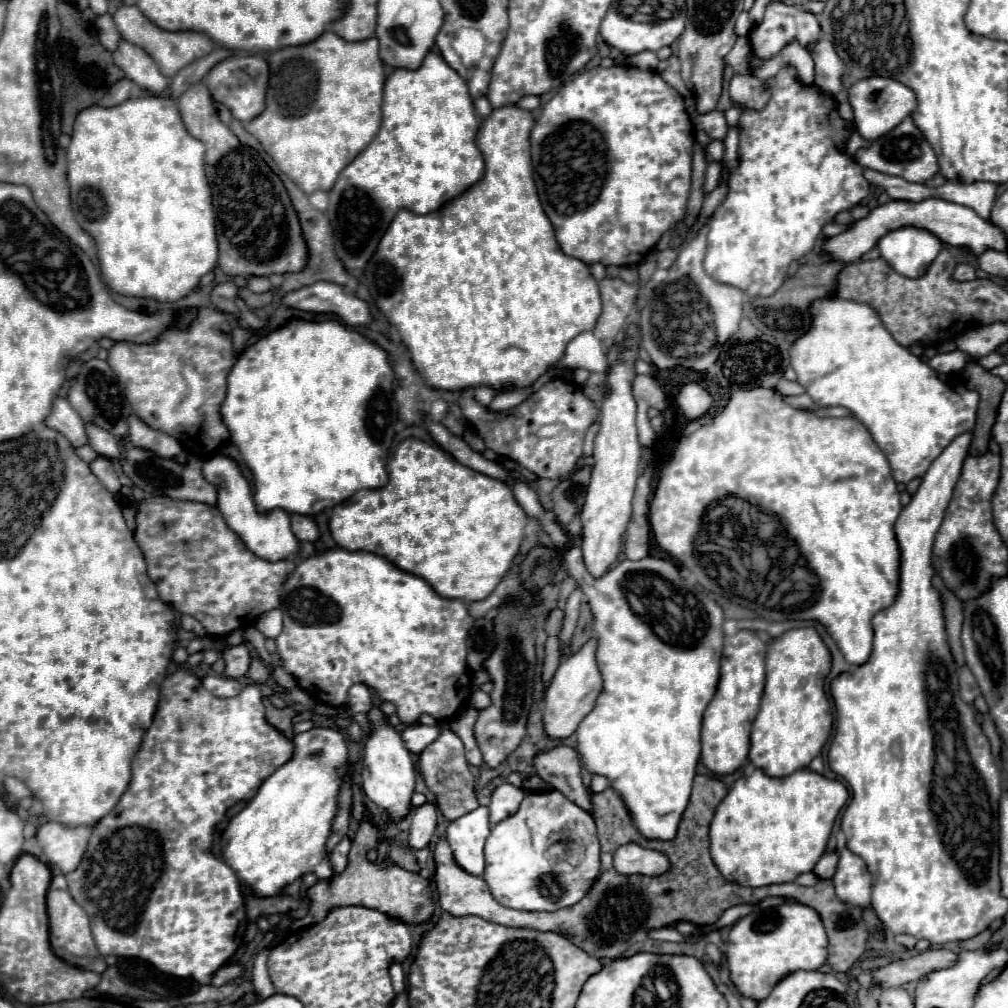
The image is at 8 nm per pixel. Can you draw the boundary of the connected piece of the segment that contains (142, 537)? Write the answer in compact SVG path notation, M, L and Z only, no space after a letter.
M169 497L145 499L137 511L135 541L145 555L147 573L155 583L159 597L173 605L179 613L195 617L209 635L225 637L235 629L251 627L259 615L279 607L281 589L289 577L287 561L271 563L255 557L255 553L251 553L243 541L227 527L223 515L213 505Z

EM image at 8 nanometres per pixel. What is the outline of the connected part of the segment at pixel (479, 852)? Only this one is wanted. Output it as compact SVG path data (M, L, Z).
M477 807L475 811L447 823L445 839L453 849L455 861L471 875L483 875L483 845L489 831L487 807Z

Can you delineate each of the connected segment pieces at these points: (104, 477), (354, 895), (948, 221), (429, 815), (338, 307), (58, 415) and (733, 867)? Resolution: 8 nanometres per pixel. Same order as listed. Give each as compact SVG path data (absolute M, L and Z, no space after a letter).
M95 459L91 463L91 471L95 473L95 477L105 485L107 491L111 493L117 493L121 489L121 483L117 479L117 473L113 469L113 463L107 461L107 459Z
M363 821L353 839L349 867L341 875L335 875L331 881L317 881L309 889L311 907L309 907L309 913L301 921L305 927L311 927L311 925L323 921L323 917L327 917L327 913L331 909L347 907L347 905L361 905L361 907L377 909L381 913L387 913L389 917L395 917L403 923L413 923L413 925L431 921L435 903L431 897L429 881L423 879L421 875L405 871L389 861L383 865L375 865L375 863L367 861L367 851L375 849L375 847L377 847L377 829L369 821Z
M925 199L925 201L919 201L919 203L911 203L911 201L889 201L881 207L875 207L865 219L861 221L855 221L855 225L837 235L837 237L829 237L823 241L823 251L831 253L831 257L835 261L845 261L845 263L853 263L857 261L861 255L865 255L869 249L875 247L875 243L887 235L889 231L893 229L901 229L901 227L919 227L919 229L927 229L931 233L935 233L935 237L939 237L943 243L949 243L953 247L961 247L961 245L967 245L973 249L973 253L981 253L985 251L987 247L993 247L997 251L1007 251L1007 237L1005 233L989 223L989 221L983 221L973 209L967 209L963 205L957 205L957 203L949 203L949 201L943 201L943 199Z
M423 803L417 807L411 829L409 829L409 847L423 849L429 845L433 833L437 829L437 805L435 803Z
M317 281L313 285L289 291L281 297L289 309L309 313L333 313L345 325L367 325L371 321L369 305L355 295L347 295L341 285Z
M57 397L53 401L53 409L51 409L49 417L47 417L47 425L53 427L55 431L63 433L75 449L87 445L85 421L75 413L75 409L71 409L67 399Z
M809 767L799 769L787 777L767 777L761 769L755 769L751 775L739 777L729 789L727 797L715 809L715 817L711 821L711 857L727 881L739 883L743 887L795 881L801 873L809 873L825 853L835 817L847 799L849 791L841 781L827 779Z

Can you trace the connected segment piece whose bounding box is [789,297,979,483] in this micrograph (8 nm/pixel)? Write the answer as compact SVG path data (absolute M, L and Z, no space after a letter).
M829 297L815 301L811 313L811 329L799 337L789 351L797 381L819 407L845 407L869 429L873 441L883 449L897 483L909 483L915 477L923 477L931 461L937 459L957 435L975 427L979 393L967 389L959 375L935 373L925 361L899 345L869 305Z

